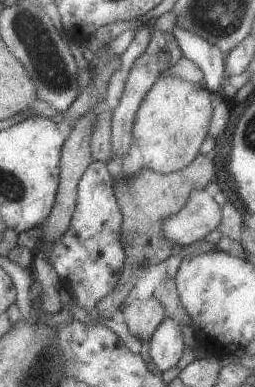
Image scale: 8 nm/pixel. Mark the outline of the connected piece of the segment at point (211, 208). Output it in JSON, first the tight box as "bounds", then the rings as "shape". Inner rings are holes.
{"bounds":[163,188,222,247],"shape":[[[204,188],[191,191],[185,207],[177,215],[163,219],[163,233],[169,243],[181,247],[202,240],[221,225],[222,208]]]}

